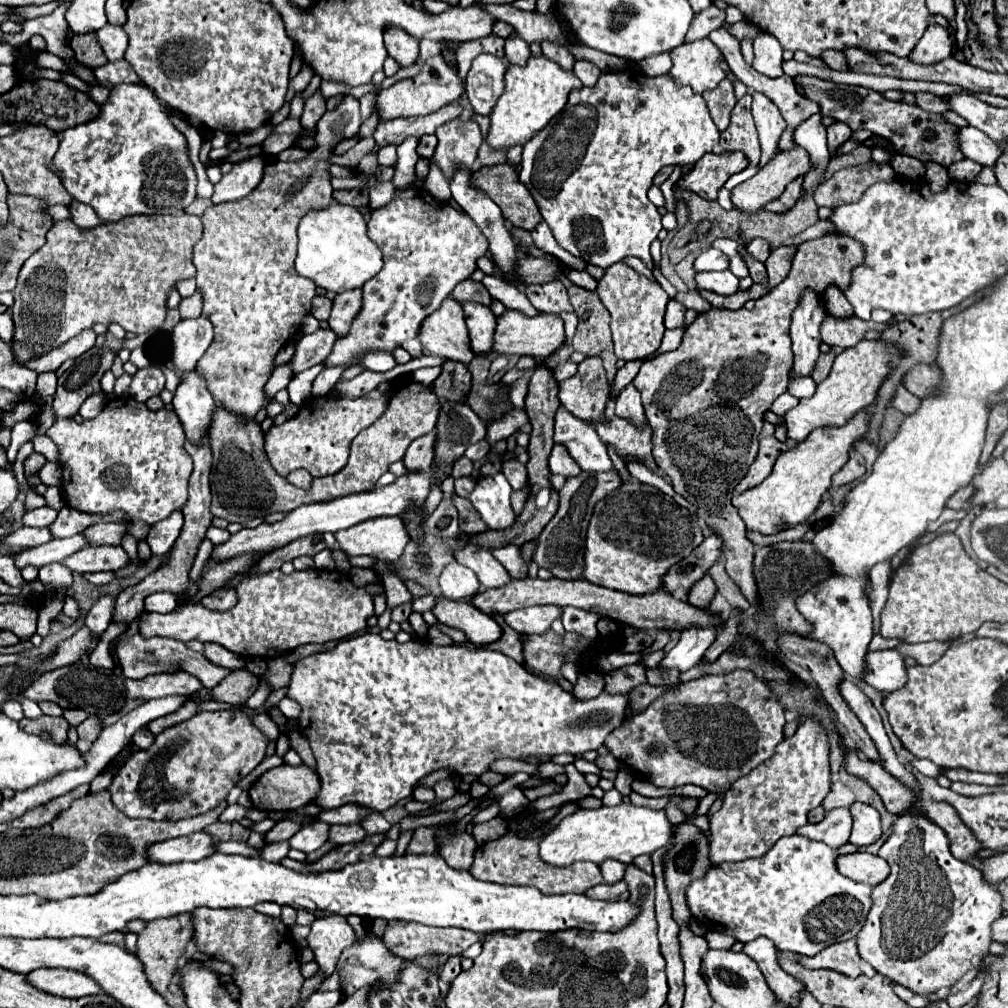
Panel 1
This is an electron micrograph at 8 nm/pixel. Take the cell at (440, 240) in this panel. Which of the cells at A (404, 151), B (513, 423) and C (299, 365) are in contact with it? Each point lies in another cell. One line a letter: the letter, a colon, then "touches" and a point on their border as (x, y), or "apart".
A: touches (405, 187)
B: apart
C: touches (331, 351)

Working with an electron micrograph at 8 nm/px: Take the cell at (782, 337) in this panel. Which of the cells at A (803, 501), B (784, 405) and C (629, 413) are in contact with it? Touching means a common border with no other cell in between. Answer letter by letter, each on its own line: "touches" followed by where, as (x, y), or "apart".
A: touches (737, 511)
B: touches (775, 399)
C: touches (641, 402)

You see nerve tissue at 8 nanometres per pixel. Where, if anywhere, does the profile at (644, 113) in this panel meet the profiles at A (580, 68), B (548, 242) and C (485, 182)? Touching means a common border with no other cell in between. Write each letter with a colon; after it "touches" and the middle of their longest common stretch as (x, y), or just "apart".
A: touches (594, 84)
B: touches (559, 244)
C: touches (531, 194)

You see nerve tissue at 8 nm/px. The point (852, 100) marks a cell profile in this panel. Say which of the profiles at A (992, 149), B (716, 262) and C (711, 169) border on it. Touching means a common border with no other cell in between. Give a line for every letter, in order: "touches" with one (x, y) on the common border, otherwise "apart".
A: touches (959, 144)
B: apart
C: apart

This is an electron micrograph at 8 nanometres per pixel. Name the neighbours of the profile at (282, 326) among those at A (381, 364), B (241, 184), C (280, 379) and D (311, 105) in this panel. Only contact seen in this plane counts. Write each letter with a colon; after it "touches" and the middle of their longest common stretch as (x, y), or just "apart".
A: apart
B: touches (248, 192)
C: touches (265, 385)
D: touches (318, 120)

